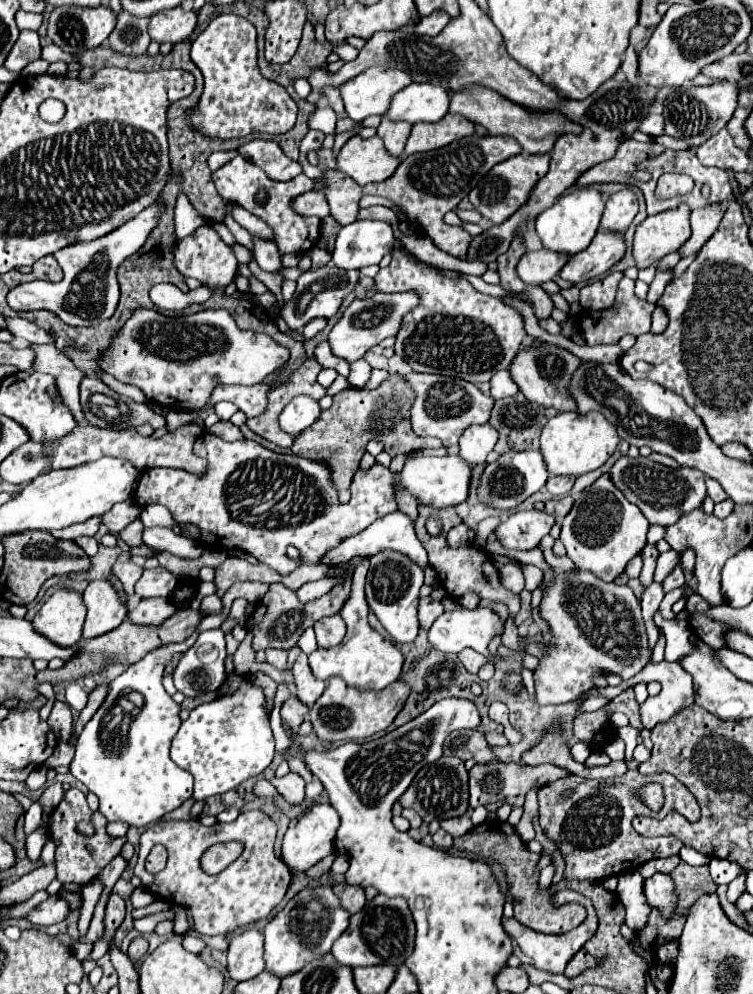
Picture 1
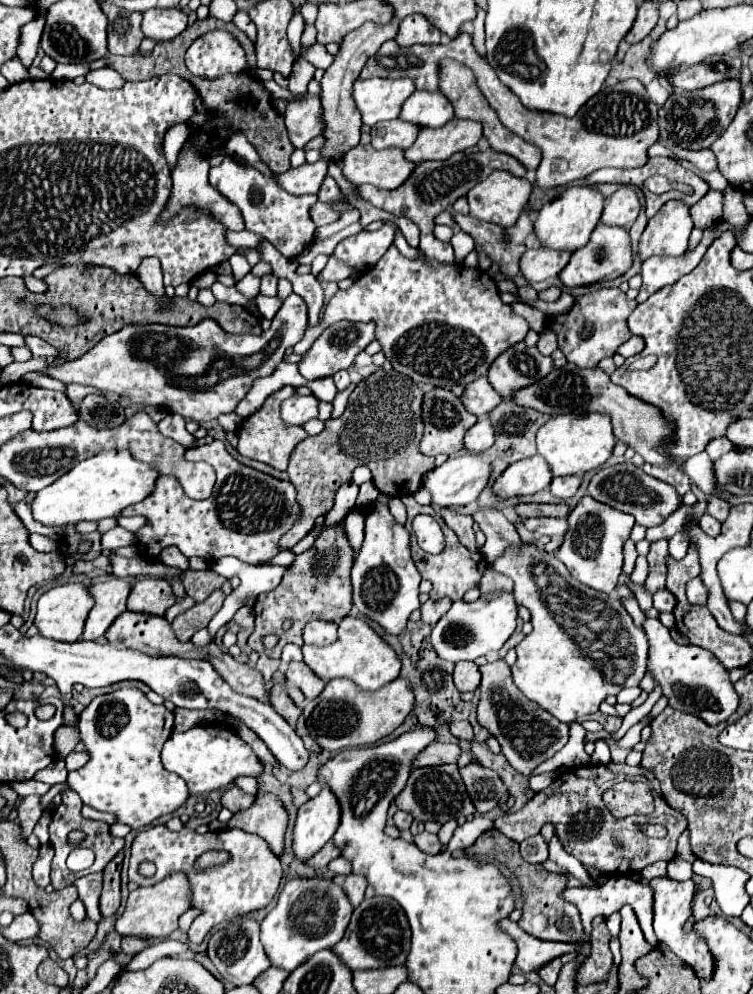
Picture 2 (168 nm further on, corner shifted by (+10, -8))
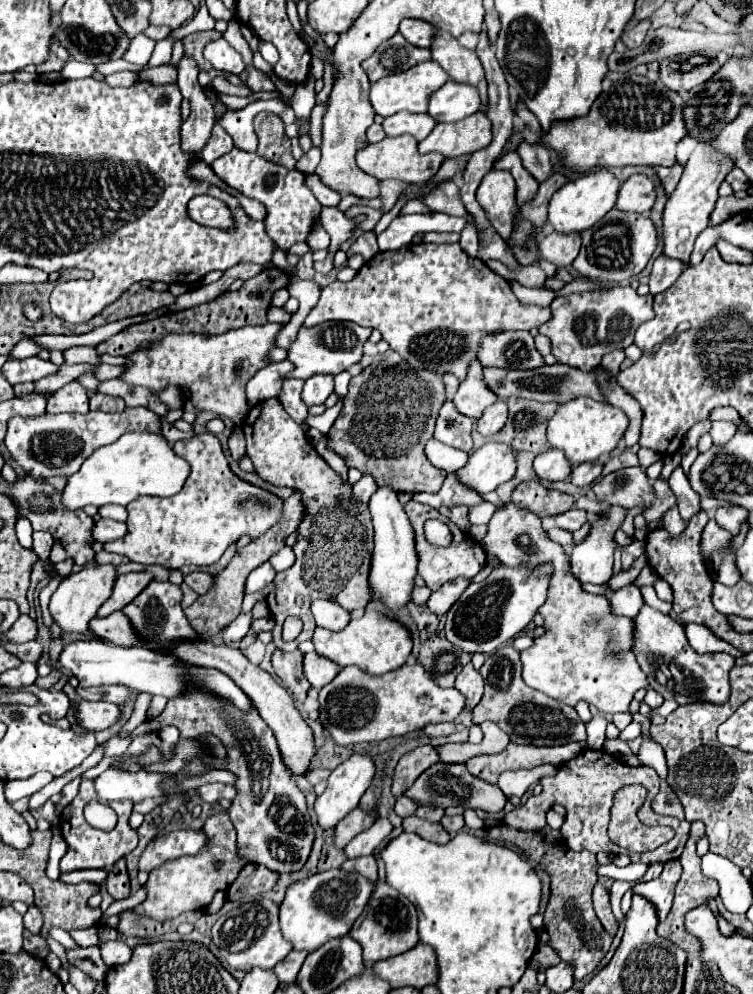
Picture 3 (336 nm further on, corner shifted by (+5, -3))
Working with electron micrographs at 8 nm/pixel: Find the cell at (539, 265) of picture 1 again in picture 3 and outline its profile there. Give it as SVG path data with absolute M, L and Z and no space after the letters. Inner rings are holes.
M551 232L539 242L539 252L541 258L555 266L569 266L577 258L579 246L581 236L561 236L559 232Z

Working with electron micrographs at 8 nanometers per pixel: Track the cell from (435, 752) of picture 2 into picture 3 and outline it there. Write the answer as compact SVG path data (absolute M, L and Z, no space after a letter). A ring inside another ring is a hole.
M431 744L417 746L411 752L403 754L393 774L393 786L391 786L393 796L403 796L403 792L417 780L417 776L421 776L429 766L437 762L439 762L439 752Z

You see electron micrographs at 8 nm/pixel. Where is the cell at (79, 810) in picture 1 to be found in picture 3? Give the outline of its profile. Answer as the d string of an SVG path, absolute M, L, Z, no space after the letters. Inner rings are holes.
M85 780L79 786L79 794L73 798L73 802L61 814L61 834L63 834L63 838L67 842L67 854L59 862L59 868L61 868L63 874L75 872L75 870L85 870L85 868L103 868L103 870L109 870L119 858L127 856L137 846L137 832L127 824L133 804L129 804L129 802L111 802L109 806L117 812L119 822L117 822L115 830L101 832L101 830L91 828L85 822L85 818L83 818L85 804L95 800L95 798L97 798L97 794L93 792L93 782Z

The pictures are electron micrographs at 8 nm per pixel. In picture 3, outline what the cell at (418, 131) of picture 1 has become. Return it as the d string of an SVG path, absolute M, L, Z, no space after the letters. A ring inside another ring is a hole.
M483 112L463 118L455 124L437 124L433 132L419 142L419 152L439 152L445 158L457 158L481 150L491 140L491 124Z

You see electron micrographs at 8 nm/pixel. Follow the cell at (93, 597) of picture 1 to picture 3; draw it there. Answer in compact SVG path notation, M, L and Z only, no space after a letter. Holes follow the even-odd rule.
M131 572L131 574L123 574L117 576L115 586L113 586L113 594L109 596L109 600L99 608L97 616L105 618L115 610L125 608L149 582L153 580L153 576L149 572Z

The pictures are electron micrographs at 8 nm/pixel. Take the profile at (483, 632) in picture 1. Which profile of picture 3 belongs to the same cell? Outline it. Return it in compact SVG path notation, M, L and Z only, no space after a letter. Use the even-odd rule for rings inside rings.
M501 566L493 570L487 576L487 580L479 584L471 582L467 590L461 594L461 598L447 612L447 622L445 622L447 640L469 654L475 652L492 654L503 642L519 634L533 620L537 608L547 598L551 572L553 570L549 566L537 570Z

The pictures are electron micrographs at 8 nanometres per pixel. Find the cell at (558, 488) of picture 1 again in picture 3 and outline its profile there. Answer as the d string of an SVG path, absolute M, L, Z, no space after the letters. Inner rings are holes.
M589 462L589 464L573 466L569 482L575 486L589 486L601 476L601 468L603 468L601 462Z

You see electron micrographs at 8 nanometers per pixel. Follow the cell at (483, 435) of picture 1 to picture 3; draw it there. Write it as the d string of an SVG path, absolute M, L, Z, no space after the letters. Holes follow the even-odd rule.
M499 400L493 406L489 406L483 412L483 416L477 420L477 430L483 436L493 436L503 428L505 420L507 420L507 406L505 406L505 402Z

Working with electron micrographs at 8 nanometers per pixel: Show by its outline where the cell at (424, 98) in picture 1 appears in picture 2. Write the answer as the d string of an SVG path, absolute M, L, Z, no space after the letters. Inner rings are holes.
M416 91L406 99L400 119L418 127L442 127L454 119L454 109L440 91Z

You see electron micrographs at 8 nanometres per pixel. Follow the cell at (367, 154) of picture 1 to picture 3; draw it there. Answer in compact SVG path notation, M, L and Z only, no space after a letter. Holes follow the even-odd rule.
M403 134L397 138L383 138L381 142L367 144L365 148L357 152L357 166L363 172L371 174L377 180L395 178L395 180L409 182L409 184L425 184L427 180L431 180L437 174L441 162L443 162L441 154L419 154L417 142L409 134Z

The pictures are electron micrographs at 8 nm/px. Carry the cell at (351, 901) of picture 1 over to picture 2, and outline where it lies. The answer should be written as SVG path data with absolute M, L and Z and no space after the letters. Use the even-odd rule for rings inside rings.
M354 873L346 875L344 889L346 889L346 895L348 895L348 899L352 901L352 905L354 905L354 907L356 907L356 905L360 905L360 903L364 901L366 885L368 885L368 881L366 881L366 877L364 877L364 875L354 875Z

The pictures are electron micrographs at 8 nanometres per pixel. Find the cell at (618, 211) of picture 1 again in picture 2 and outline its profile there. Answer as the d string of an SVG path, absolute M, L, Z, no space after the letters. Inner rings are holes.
M620 187L612 197L606 199L602 223L630 227L640 213L640 201L634 187Z

